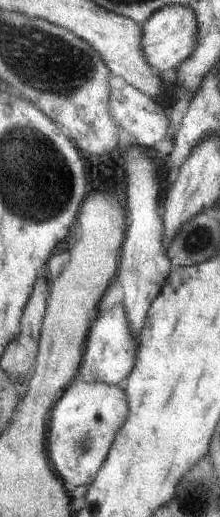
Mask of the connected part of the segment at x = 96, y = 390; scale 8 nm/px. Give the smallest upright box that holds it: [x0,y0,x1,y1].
[50,375,130,489]

